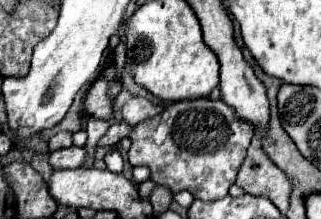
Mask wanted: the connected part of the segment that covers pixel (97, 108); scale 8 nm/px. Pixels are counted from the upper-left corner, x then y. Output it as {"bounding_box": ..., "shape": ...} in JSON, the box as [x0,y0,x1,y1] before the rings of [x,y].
{"bounding_box":[84,73,114,121],"shape":[[[102,73],[94,85],[90,87],[86,99],[84,99],[84,111],[96,119],[102,119],[102,121],[108,121],[108,117],[112,115],[112,105],[114,101],[108,97],[108,79],[106,75]]]}

